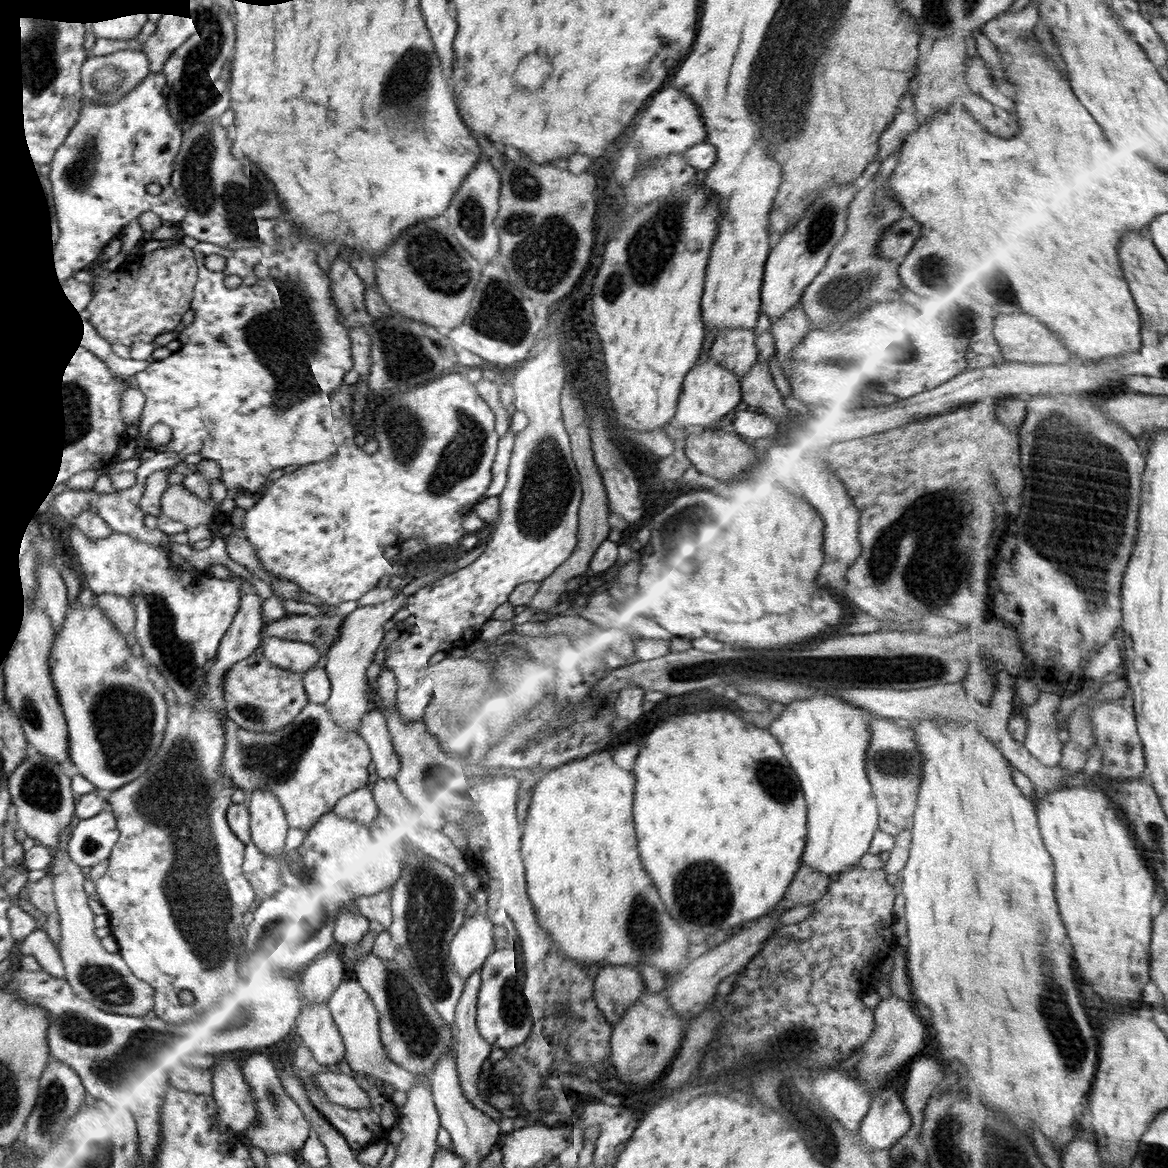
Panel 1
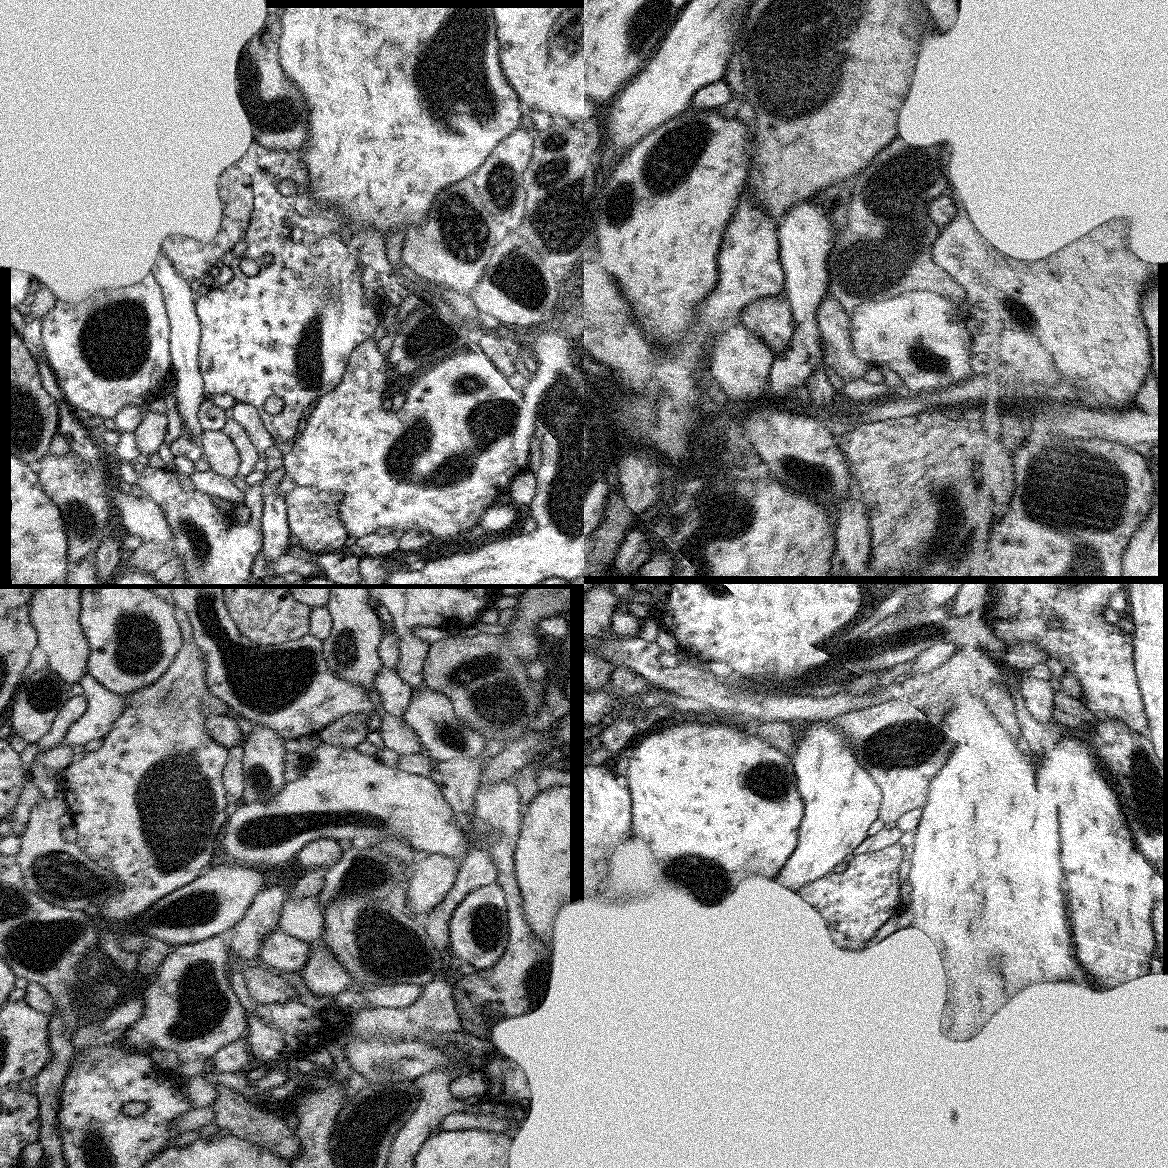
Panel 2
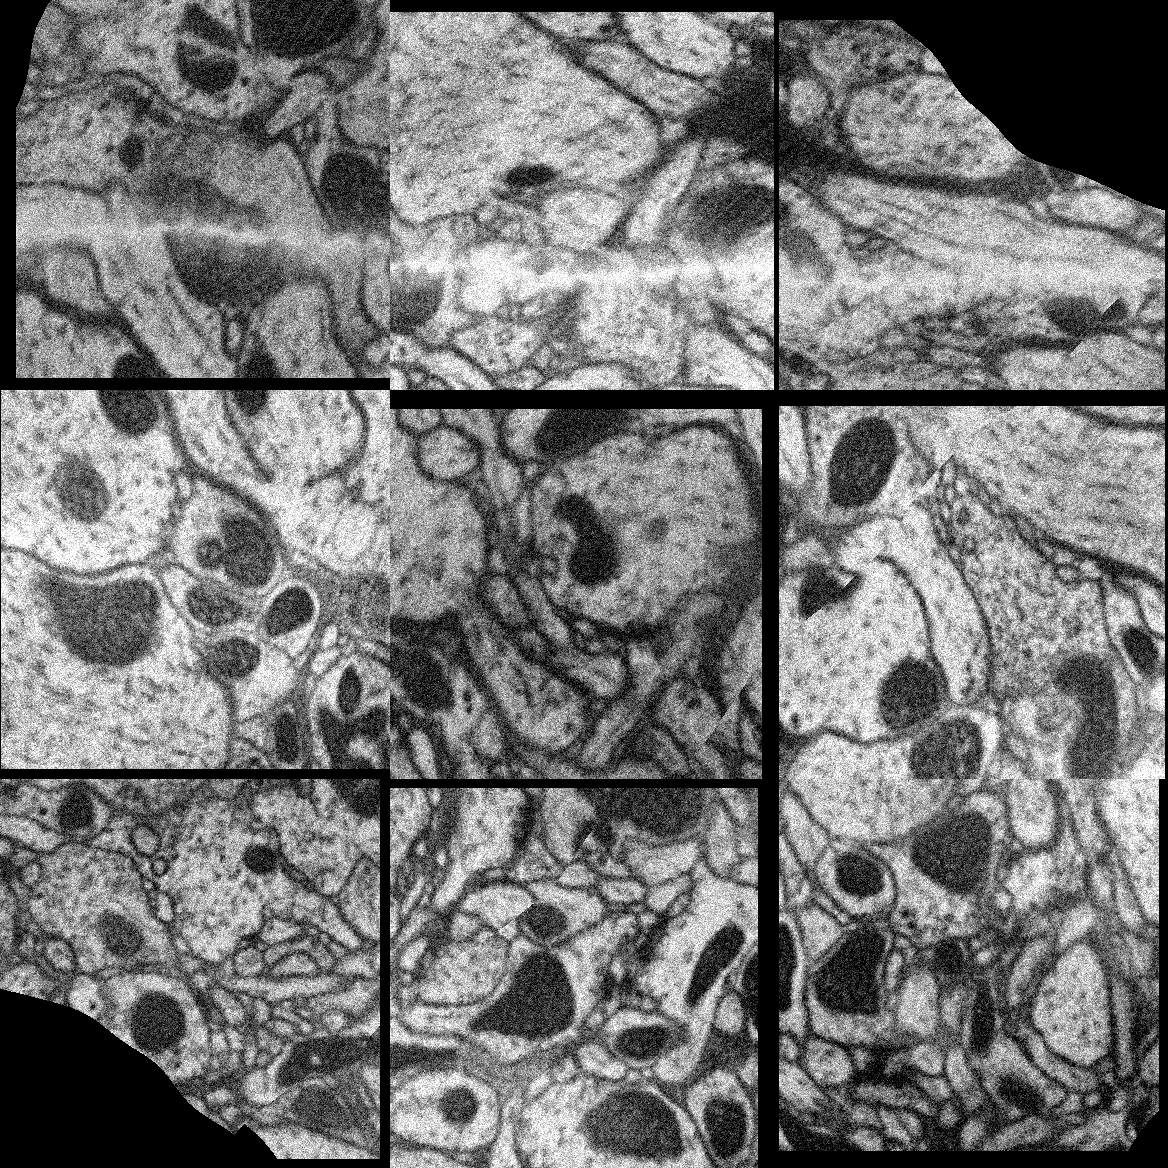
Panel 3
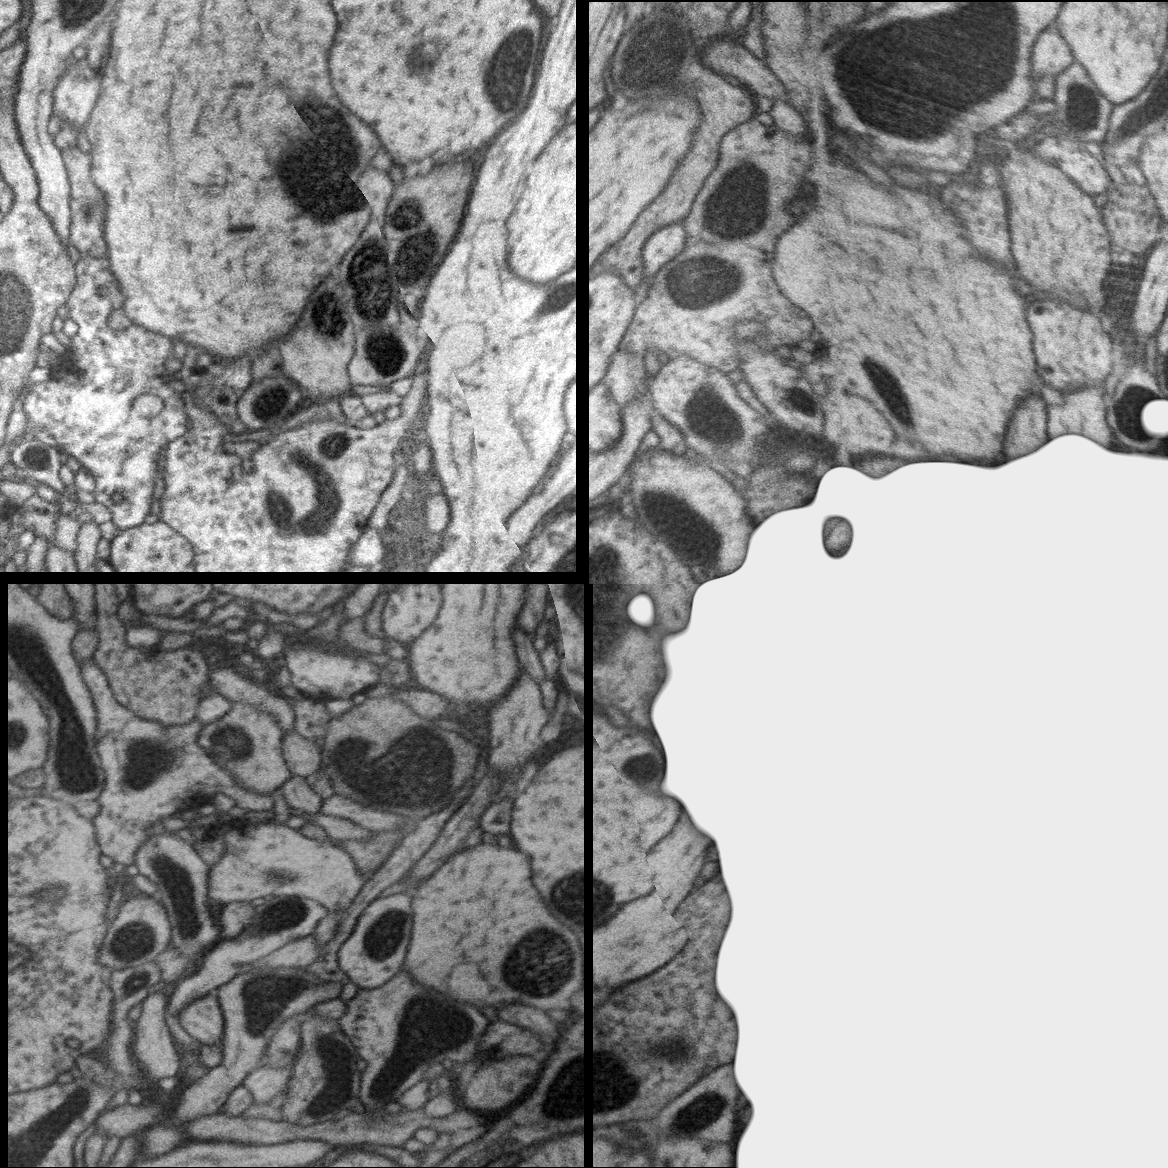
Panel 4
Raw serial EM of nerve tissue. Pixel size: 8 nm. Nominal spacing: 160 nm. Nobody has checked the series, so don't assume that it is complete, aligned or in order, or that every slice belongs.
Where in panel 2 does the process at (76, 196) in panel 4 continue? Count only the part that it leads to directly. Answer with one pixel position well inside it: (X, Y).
(271, 107)

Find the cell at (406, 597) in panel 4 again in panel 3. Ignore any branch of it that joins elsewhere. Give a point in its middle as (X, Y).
(488, 740)

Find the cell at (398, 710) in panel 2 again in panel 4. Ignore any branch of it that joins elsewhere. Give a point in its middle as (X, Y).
(301, 798)

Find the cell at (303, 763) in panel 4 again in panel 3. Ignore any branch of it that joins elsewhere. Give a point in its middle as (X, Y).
(579, 874)

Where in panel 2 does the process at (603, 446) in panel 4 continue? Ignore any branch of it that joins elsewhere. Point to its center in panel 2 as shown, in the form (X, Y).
(741, 361)

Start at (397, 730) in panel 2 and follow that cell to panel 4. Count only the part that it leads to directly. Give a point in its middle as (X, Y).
(338, 829)

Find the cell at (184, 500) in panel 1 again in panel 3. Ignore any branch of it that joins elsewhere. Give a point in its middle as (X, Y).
(300, 963)

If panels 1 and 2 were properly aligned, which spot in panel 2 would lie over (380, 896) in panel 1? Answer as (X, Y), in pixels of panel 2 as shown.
(354, 815)

